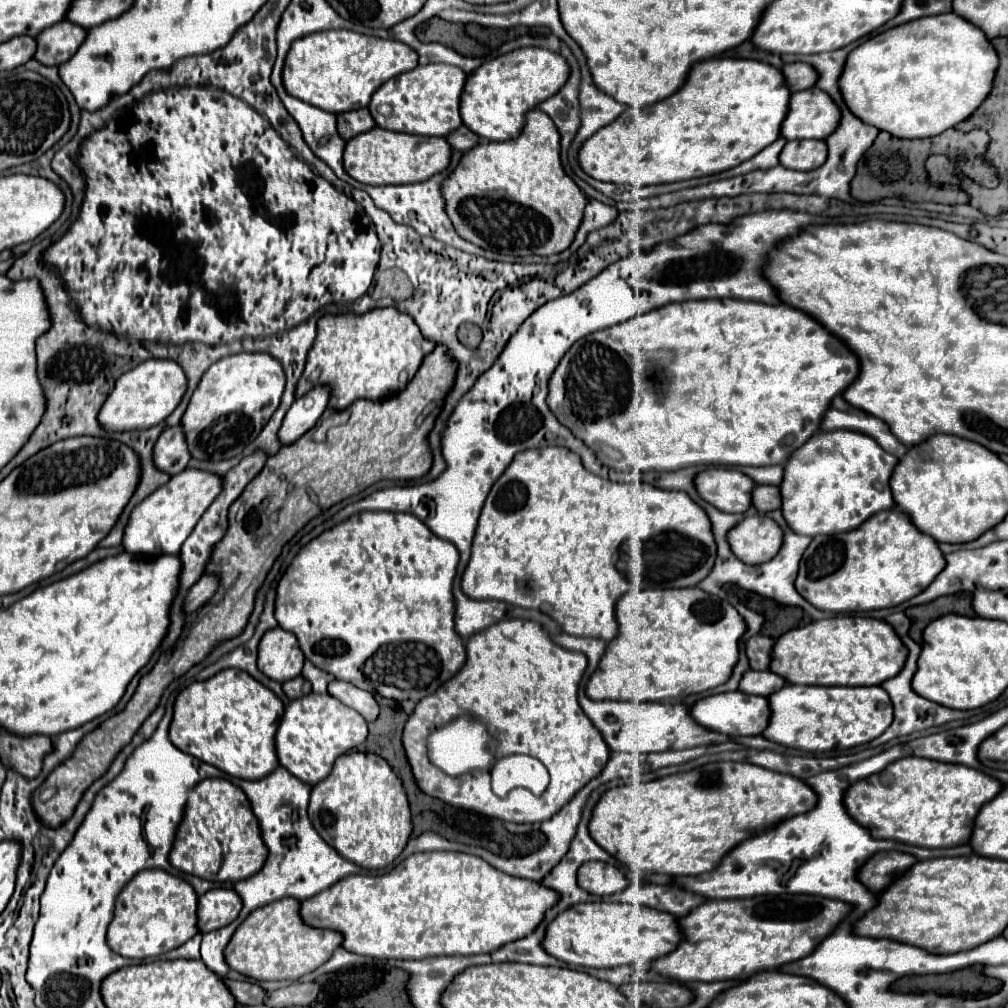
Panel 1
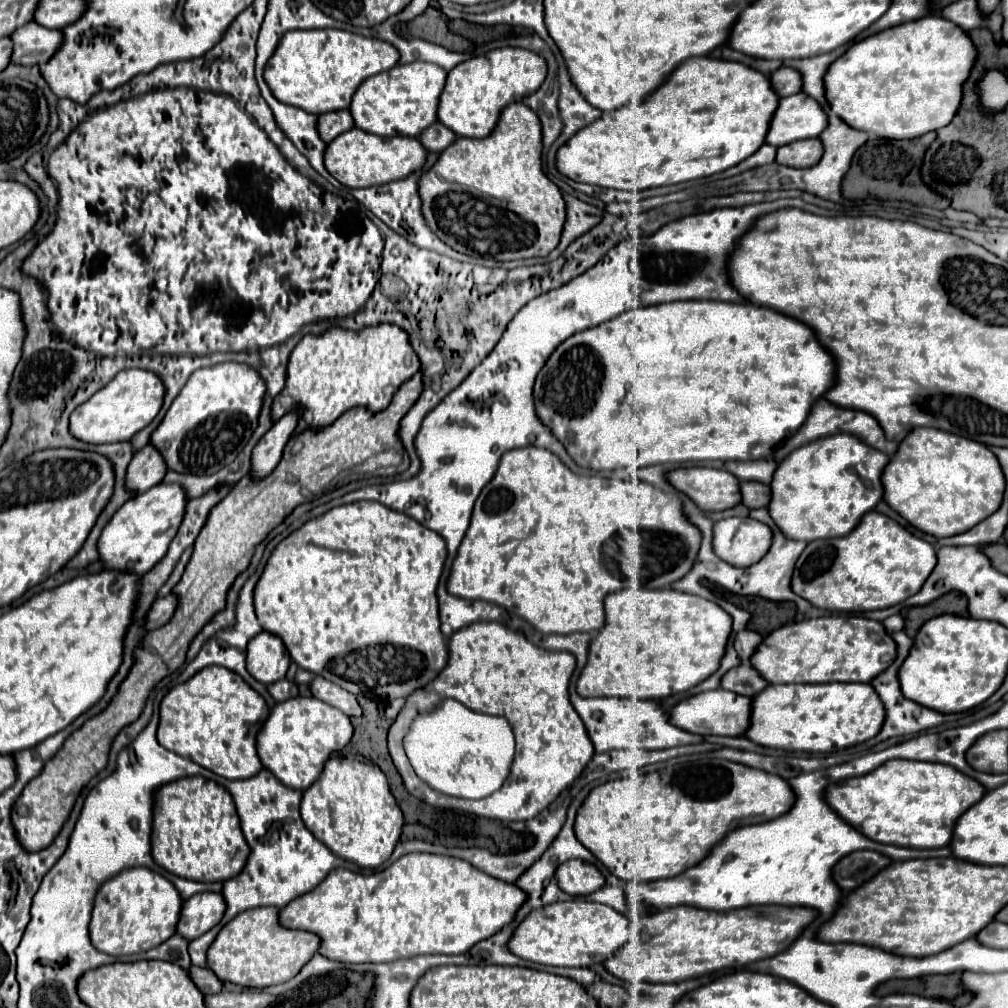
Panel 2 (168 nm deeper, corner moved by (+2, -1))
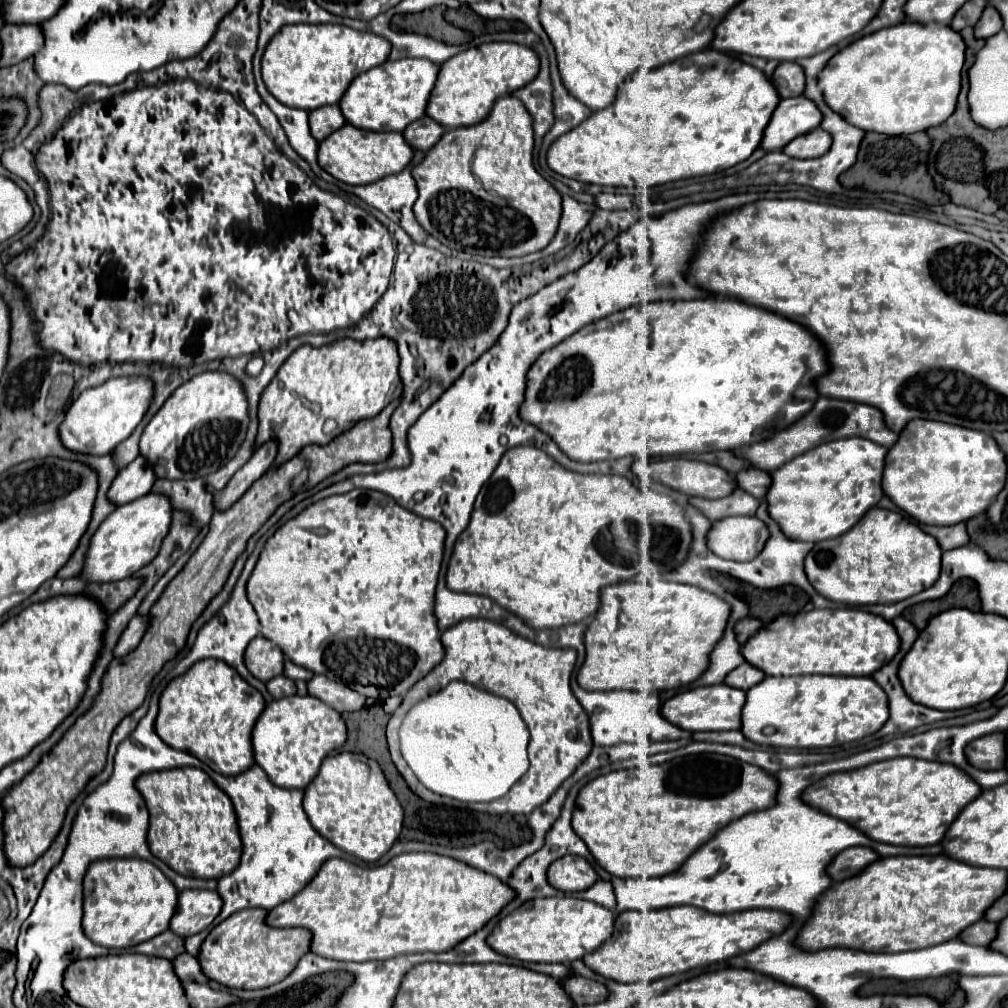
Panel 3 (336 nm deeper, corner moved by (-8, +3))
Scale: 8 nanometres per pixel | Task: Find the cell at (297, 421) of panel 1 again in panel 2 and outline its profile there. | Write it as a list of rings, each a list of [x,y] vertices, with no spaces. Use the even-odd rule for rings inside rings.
[[[292,410],[286,416],[282,416],[278,422],[274,422],[274,426],[262,436],[262,440],[252,452],[252,476],[254,478],[264,478],[278,466],[282,452],[288,440],[292,438],[292,432],[298,426],[298,418],[300,414]]]

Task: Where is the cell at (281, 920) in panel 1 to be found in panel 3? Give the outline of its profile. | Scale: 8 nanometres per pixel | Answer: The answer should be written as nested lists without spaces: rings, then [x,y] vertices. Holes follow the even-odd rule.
[[[248,908],[234,912],[210,930],[198,952],[198,962],[206,978],[226,988],[256,990],[284,980],[294,970],[298,960],[310,950],[312,934],[306,928],[270,928],[264,918],[266,910]]]

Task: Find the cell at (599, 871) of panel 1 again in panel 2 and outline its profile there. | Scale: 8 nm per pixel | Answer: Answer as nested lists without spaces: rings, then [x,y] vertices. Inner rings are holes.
[[[568,860],[560,864],[556,870],[556,880],[558,886],[572,896],[588,896],[606,884],[602,872],[584,860]]]

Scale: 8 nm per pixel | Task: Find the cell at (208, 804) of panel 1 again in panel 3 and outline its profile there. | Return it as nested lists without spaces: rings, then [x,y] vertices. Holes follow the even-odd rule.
[[[174,768],[138,776],[136,784],[150,812],[148,846],[174,872],[192,878],[222,878],[240,862],[240,834],[230,798],[200,768]]]

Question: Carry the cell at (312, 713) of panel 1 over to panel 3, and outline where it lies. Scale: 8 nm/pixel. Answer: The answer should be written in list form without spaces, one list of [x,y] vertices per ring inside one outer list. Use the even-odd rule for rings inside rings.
[[[286,696],[266,704],[252,730],[254,762],[280,788],[304,790],[318,774],[320,762],[346,742],[346,724],[328,704],[312,696]]]

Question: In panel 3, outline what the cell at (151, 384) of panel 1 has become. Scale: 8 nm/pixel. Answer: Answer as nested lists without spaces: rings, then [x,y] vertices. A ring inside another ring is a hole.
[[[138,376],[110,378],[96,388],[84,390],[72,402],[62,424],[58,426],[58,436],[62,440],[62,446],[72,452],[92,454],[92,456],[104,456],[112,452],[140,424],[142,416],[146,414],[146,408],[150,406],[152,392],[154,388],[150,380]]]

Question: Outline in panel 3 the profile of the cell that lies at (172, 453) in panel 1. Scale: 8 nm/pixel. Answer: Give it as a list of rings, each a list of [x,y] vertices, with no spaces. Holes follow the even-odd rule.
[[[138,456],[134,462],[130,462],[126,468],[118,472],[106,496],[110,496],[112,504],[122,506],[122,504],[128,504],[130,500],[146,496],[154,482],[156,482],[156,476],[152,468],[148,468],[146,460]]]

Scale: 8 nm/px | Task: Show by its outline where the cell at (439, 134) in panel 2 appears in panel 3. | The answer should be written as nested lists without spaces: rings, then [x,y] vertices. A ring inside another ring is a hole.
[[[422,118],[422,120],[414,120],[414,124],[408,124],[402,136],[414,150],[426,152],[438,142],[442,132],[444,132],[442,126],[436,124],[432,118]]]

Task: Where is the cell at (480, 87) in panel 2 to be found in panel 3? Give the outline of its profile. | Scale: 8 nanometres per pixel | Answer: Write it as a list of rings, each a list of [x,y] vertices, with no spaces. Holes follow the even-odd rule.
[[[490,42],[476,48],[468,48],[458,56],[440,64],[434,92],[430,92],[430,104],[426,116],[436,120],[444,128],[460,128],[482,122],[496,98],[508,96],[510,92],[526,86],[536,78],[540,70],[538,56],[532,48],[514,42]]]

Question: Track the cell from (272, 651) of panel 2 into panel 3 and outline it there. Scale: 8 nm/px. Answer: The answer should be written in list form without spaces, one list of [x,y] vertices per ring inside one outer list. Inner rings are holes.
[[[256,636],[244,652],[244,664],[254,678],[268,682],[270,678],[282,674],[284,654],[276,644],[270,644],[266,638]]]

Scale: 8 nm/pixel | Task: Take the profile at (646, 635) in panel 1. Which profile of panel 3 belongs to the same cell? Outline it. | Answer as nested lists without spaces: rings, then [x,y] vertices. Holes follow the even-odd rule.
[[[620,582],[600,592],[600,608],[584,634],[586,660],[578,670],[578,684],[586,690],[660,690],[694,682],[708,666],[708,656],[722,638],[730,606],[698,586],[678,582]]]

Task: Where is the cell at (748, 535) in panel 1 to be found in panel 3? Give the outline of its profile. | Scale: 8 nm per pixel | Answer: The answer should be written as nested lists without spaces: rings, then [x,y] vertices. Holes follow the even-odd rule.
[[[734,516],[712,524],[706,542],[716,556],[726,560],[754,560],[768,540],[768,530],[756,516]]]

